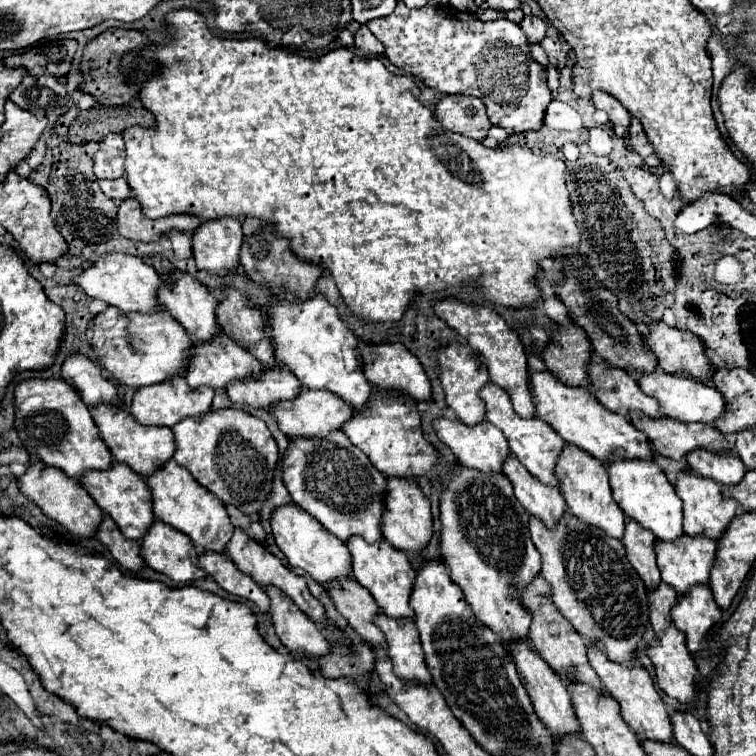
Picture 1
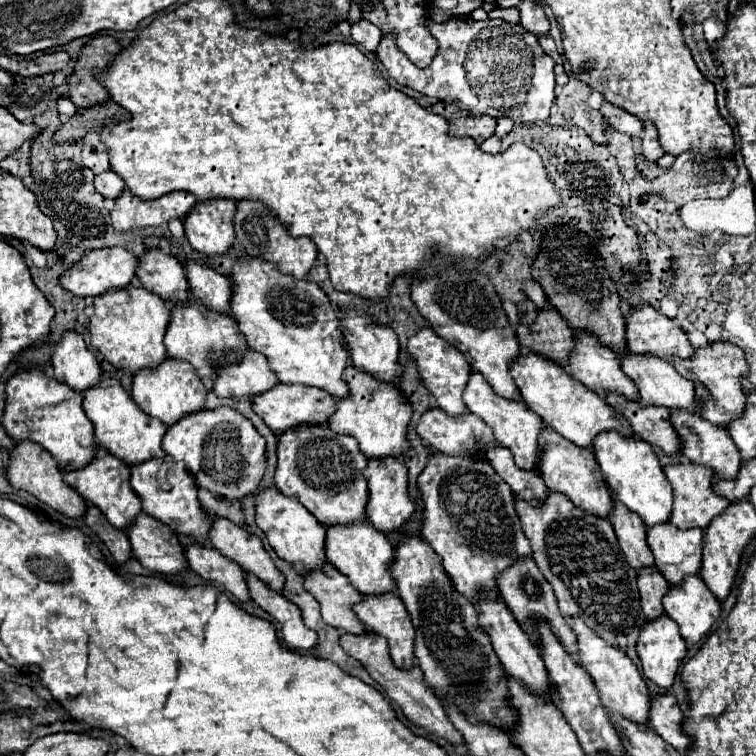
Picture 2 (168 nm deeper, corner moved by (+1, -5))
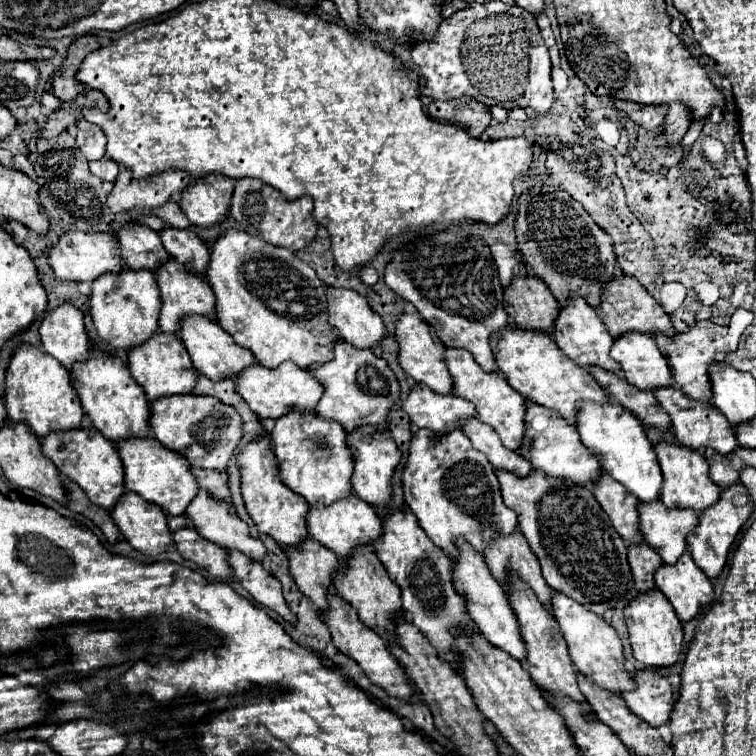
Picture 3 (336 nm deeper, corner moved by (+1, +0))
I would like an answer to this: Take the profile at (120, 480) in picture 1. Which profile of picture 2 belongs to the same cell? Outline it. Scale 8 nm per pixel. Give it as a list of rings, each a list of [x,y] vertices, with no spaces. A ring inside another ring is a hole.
[[[99,448],[97,456],[87,466],[65,472],[63,480],[71,488],[75,488],[79,496],[93,502],[105,514],[105,518],[109,518],[109,522],[113,522],[113,526],[121,530],[127,530],[129,524],[135,520],[135,516],[141,512],[141,500],[129,486],[129,466],[125,466],[125,462],[121,462],[119,458],[113,458],[113,454],[109,454],[107,450]]]

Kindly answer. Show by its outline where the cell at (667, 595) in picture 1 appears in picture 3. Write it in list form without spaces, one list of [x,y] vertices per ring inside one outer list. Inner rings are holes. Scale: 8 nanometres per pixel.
[[[647,543],[629,547],[629,565],[631,565],[633,581],[639,593],[647,593],[655,589],[653,577],[655,577],[655,571],[663,565],[663,561],[653,549],[649,549]]]

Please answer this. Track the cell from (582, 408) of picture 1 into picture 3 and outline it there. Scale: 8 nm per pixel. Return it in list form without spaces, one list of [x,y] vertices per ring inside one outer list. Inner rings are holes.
[[[503,329],[497,335],[493,335],[493,351],[495,351],[495,361],[499,371],[505,375],[507,383],[521,393],[525,399],[535,401],[543,407],[555,409],[567,423],[577,423],[577,415],[579,415],[579,407],[577,403],[581,401],[591,401],[591,403],[607,403],[609,395],[603,391],[603,387],[593,379],[593,375],[587,369],[581,369],[573,363],[569,363],[569,359],[565,357],[565,353],[561,353],[561,349],[557,349],[555,341],[551,335],[545,333],[525,333],[521,329]]]

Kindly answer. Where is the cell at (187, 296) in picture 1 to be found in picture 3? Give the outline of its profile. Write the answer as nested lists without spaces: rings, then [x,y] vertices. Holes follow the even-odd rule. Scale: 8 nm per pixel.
[[[127,225],[115,237],[119,239],[121,259],[127,269],[157,271],[169,259],[159,233],[145,225]]]

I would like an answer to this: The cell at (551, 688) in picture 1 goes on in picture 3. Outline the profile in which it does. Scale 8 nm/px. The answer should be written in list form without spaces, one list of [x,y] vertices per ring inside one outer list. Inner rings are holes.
[[[461,545],[461,557],[457,557],[455,567],[453,567],[453,585],[465,597],[469,615],[473,617],[479,633],[483,633],[483,637],[491,645],[503,649],[511,657],[525,659],[527,657],[527,647],[525,647],[525,641],[521,637],[519,621],[515,617],[515,611],[511,609],[509,599],[507,599],[505,591],[501,589],[501,585],[489,573],[489,567],[485,565],[483,555],[473,553],[473,549],[469,549],[469,545]]]

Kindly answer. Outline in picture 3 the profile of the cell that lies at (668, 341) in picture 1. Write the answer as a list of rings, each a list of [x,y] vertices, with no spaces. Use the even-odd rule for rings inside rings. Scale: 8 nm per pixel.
[[[621,277],[621,279],[613,279],[605,285],[605,291],[601,295],[601,315],[603,315],[603,323],[607,325],[609,333],[617,339],[625,333],[647,333],[647,335],[655,335],[655,333],[663,333],[667,337],[673,337],[677,331],[671,323],[671,317],[661,309],[661,305],[649,295],[649,291],[633,277]]]

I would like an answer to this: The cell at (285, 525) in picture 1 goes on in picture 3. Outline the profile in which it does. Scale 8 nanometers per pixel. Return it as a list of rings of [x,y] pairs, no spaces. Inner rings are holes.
[[[267,441],[259,443],[249,443],[247,447],[241,449],[237,455],[237,463],[241,465],[241,491],[243,491],[243,501],[247,505],[247,511],[251,519],[255,521],[257,529],[261,533],[271,535],[283,549],[287,547],[297,547],[303,539],[307,539],[307,511],[309,503],[293,493],[287,485],[281,485],[279,481],[279,469],[277,469],[277,459],[273,457],[273,451]]]

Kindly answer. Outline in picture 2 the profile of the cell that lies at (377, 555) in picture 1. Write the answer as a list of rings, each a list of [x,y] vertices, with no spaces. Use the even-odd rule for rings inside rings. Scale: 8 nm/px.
[[[359,522],[359,526],[333,526],[333,530],[327,530],[325,556],[361,594],[385,594],[395,590],[391,578],[393,546],[371,522]]]

